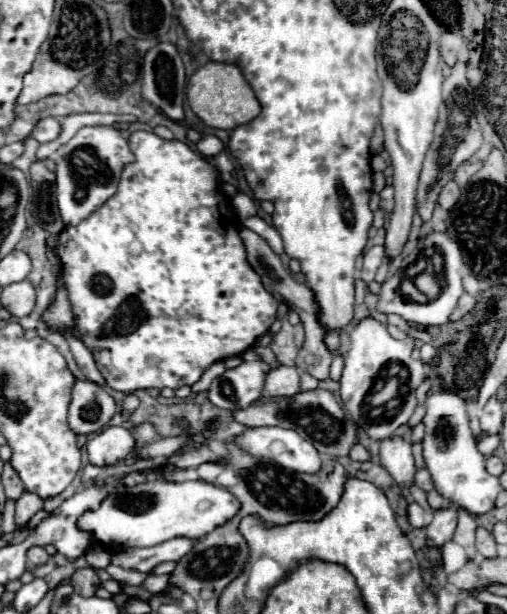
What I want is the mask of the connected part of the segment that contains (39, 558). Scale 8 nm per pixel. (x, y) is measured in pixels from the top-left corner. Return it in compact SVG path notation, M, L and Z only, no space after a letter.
M35 546L35 548L31 548L31 550L27 552L27 558L29 558L29 564L31 564L31 566L41 566L41 564L45 564L45 562L49 560L49 554L45 552L45 548Z

